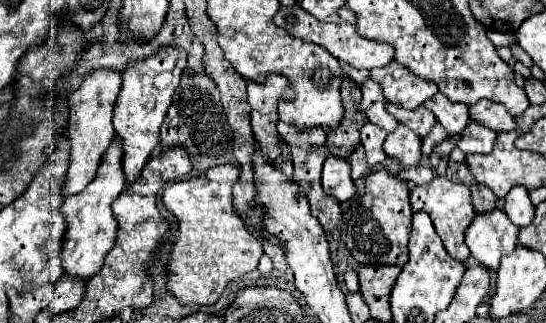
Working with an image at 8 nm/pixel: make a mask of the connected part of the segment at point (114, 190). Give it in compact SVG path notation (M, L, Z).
M114 138L104 152L96 180L88 184L82 192L66 196L60 212L64 214L64 220L68 224L66 228L66 238L64 238L64 248L62 248L62 266L68 274L80 276L80 278L90 278L94 276L104 262L104 256L114 248L116 244L116 234L118 234L118 224L112 214L112 202L122 194L126 188L126 176L122 168L122 156L124 148L120 138Z

